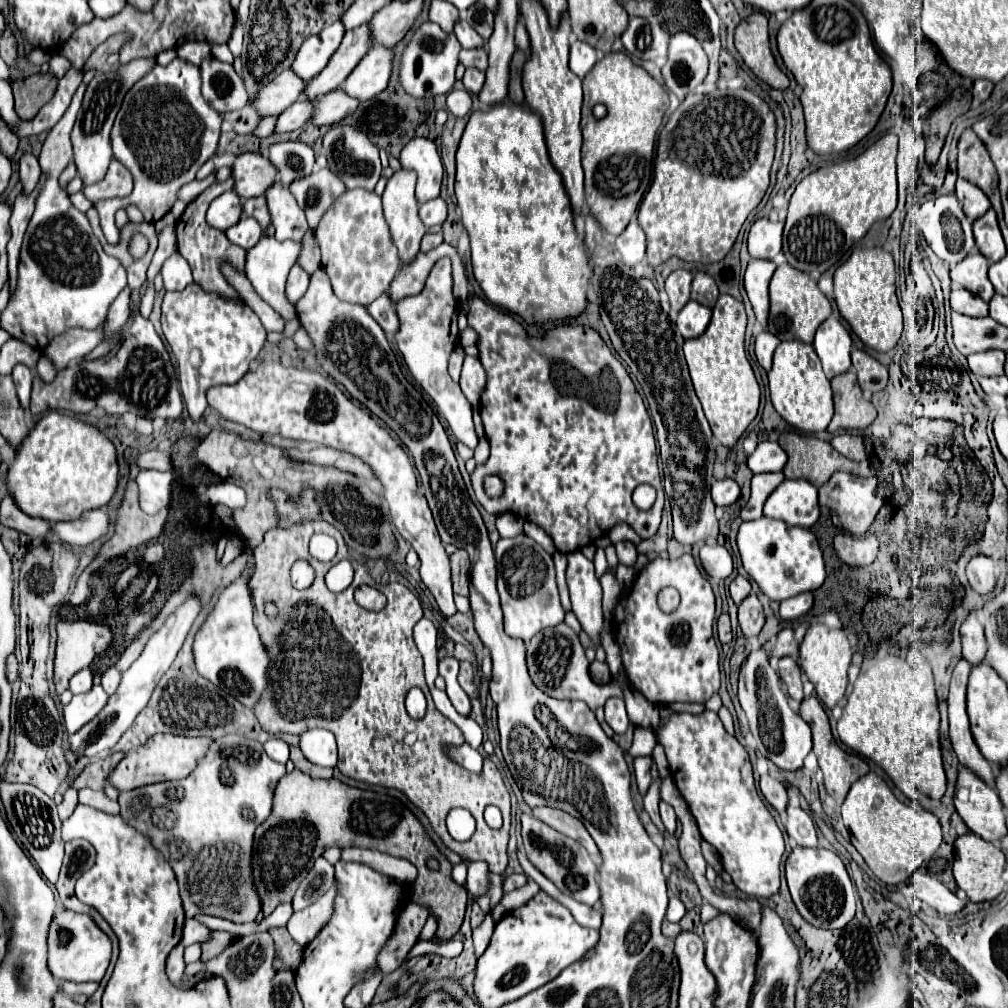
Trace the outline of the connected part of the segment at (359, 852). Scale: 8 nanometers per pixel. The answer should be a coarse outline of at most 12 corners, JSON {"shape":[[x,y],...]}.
{"shape":[[371,849],[341,851],[341,861],[365,863],[371,869],[411,885],[413,863]]}

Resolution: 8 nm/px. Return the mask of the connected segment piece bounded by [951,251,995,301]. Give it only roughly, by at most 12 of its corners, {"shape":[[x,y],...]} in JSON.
{"shape":[[975,251],[951,269],[951,279],[983,301],[995,289],[987,257]]}

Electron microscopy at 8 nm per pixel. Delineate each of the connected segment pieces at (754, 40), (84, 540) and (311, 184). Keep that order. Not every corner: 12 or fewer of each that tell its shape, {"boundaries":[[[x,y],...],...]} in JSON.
{"boundaries":[[[751,13],[735,29],[747,67],[773,89],[789,79],[769,45],[767,17]],[[103,509],[75,521],[51,523],[51,533],[71,547],[83,547],[107,533]],[[325,167],[289,189],[315,229],[345,185]]]}

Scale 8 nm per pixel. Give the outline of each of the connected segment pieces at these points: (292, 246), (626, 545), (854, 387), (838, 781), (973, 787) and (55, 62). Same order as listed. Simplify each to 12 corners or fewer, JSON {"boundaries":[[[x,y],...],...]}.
{"boundaries":[[[263,235],[247,249],[245,275],[285,319],[285,281],[301,243]],[[629,541],[615,543],[621,565],[635,565],[637,549]],[[855,371],[831,379],[829,433],[865,429],[877,417]],[[817,697],[801,701],[799,715],[813,733],[813,753],[825,789],[841,805],[865,759],[835,743]],[[957,767],[955,807],[985,841],[1005,833],[999,795]],[[57,54],[50,59],[49,71],[59,80],[71,63]]]}

